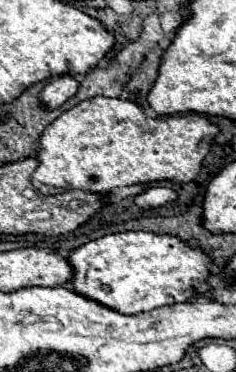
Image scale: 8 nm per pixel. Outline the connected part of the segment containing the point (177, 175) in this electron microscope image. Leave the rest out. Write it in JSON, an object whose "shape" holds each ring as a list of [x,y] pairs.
{"shape":[[[93,97],[81,101],[69,111],[61,113],[53,123],[49,123],[37,145],[35,157],[39,159],[37,169],[33,171],[31,183],[41,195],[57,195],[69,189],[83,189],[89,193],[109,193],[115,187],[127,187],[135,183],[189,183],[197,177],[203,157],[209,153],[209,143],[217,135],[219,127],[209,123],[207,117],[197,113],[179,115],[171,119],[149,119],[139,101],[121,101],[109,97]]]}

